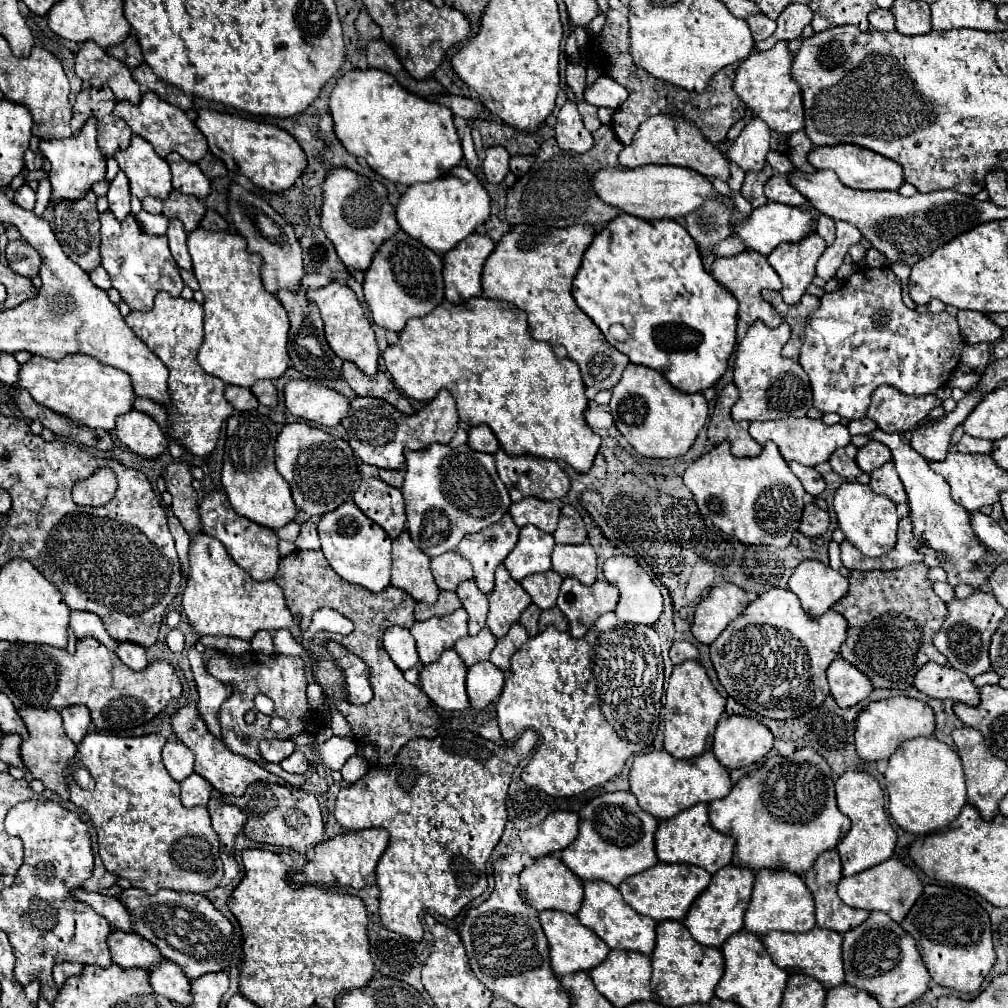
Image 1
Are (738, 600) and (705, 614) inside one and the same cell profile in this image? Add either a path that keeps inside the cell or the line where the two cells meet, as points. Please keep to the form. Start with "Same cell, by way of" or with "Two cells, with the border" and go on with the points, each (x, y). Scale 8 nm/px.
Same cell, by way of (721, 603)

